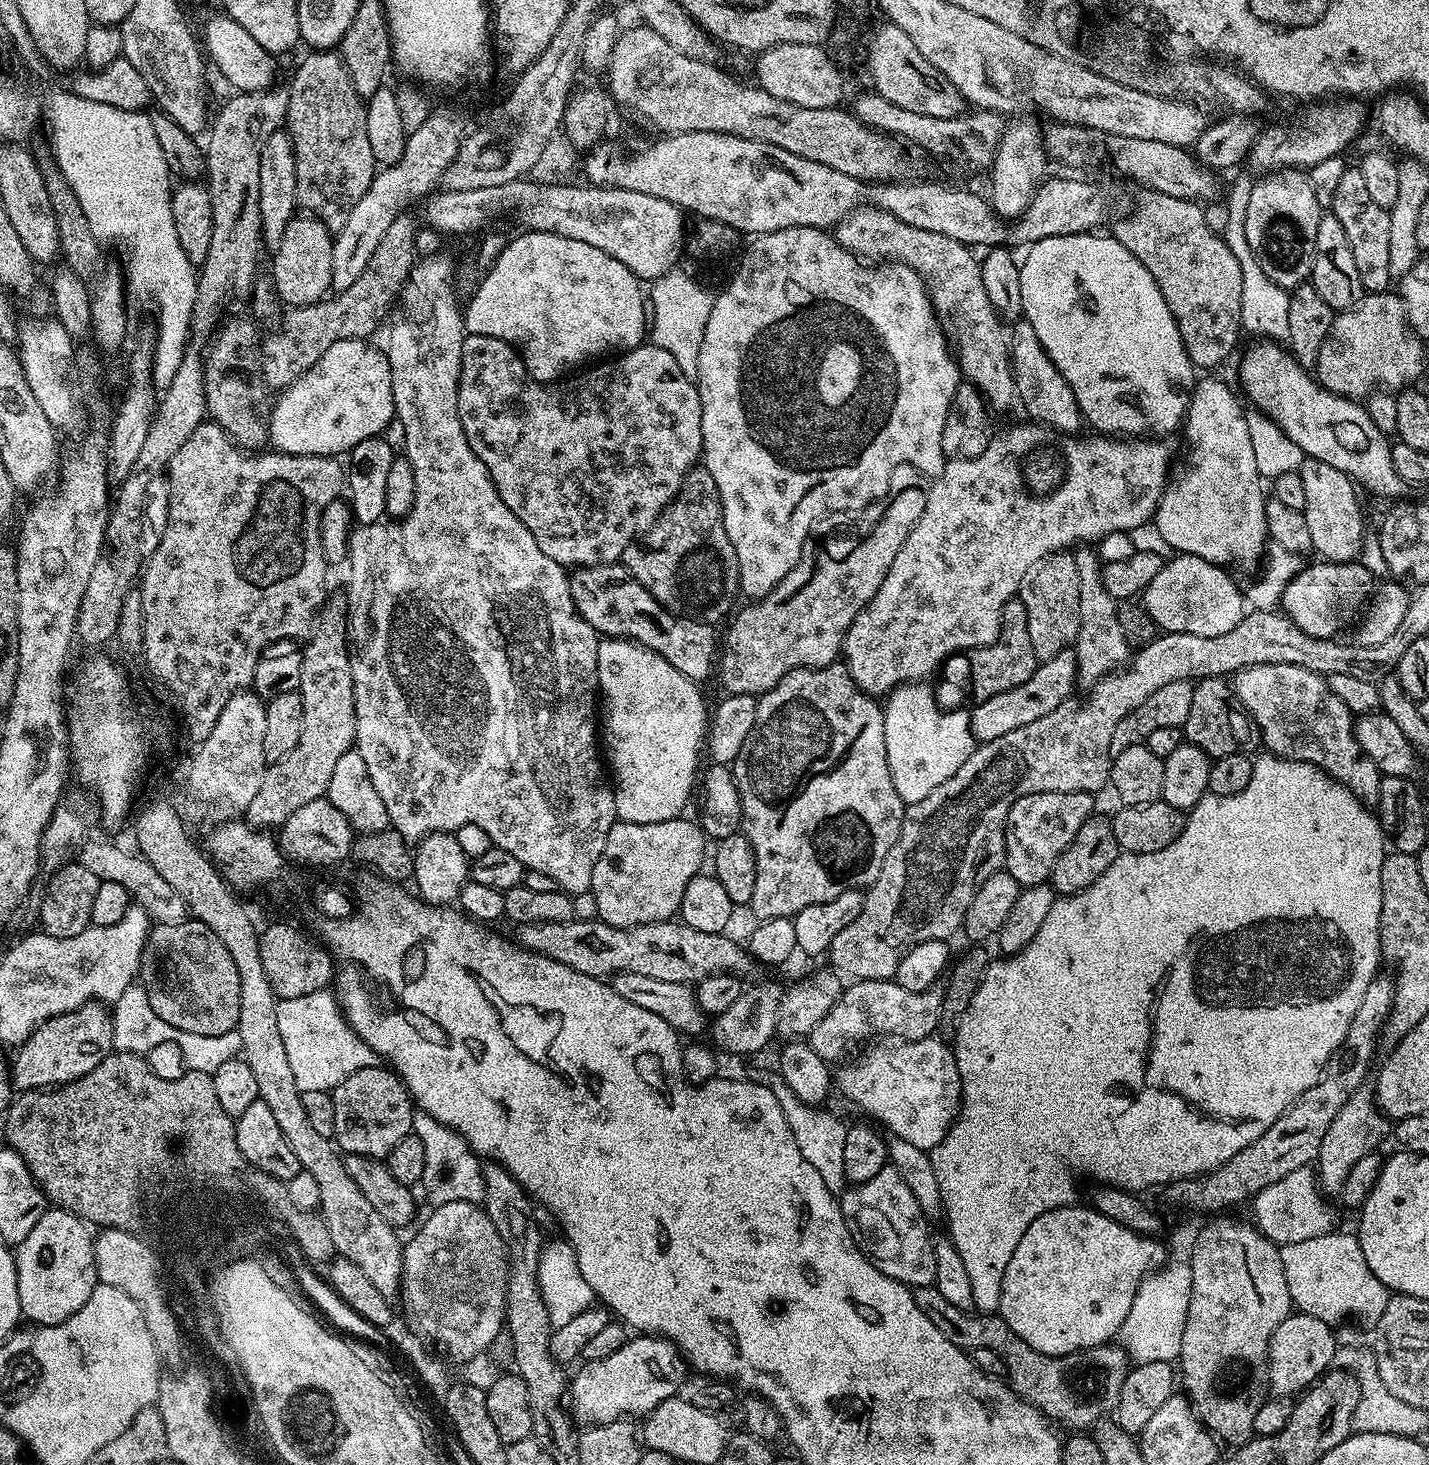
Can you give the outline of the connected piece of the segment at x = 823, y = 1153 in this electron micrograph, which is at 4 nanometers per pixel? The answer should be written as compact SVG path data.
M771 1070L762 1076L762 1083L771 1090L774 1098L778 1098L778 1102L786 1114L786 1122L794 1134L794 1142L798 1142L798 1150L802 1150L802 1158L806 1158L806 1162L810 1162L810 1166L814 1166L814 1170L818 1170L822 1182L826 1182L826 1186L833 1194L843 1193L848 1184L844 1152L846 1151L846 1134L849 1125L843 1124L838 1117L831 1116L828 1112L820 1112L824 1110L819 1110L810 1104L803 1104L775 1071Z

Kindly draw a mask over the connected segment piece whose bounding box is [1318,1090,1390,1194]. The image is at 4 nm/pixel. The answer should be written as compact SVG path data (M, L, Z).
M1367 1090L1356 1092L1346 1102L1346 1106L1338 1112L1338 1118L1330 1122L1330 1130L1326 1130L1326 1138L1322 1138L1318 1157L1318 1183L1325 1193L1338 1194L1342 1186L1346 1186L1346 1174L1366 1154L1377 1151L1380 1143L1390 1136L1390 1121L1380 1110L1373 1093Z

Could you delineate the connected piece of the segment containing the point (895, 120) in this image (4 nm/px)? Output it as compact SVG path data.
M874 92L857 98L853 113L867 126L884 131L899 139L910 140L926 151L950 160L956 167L970 172L987 171L1006 130L1005 117L987 110L961 113L954 118L931 118L930 115L916 114L914 111L902 110L892 102L887 102Z

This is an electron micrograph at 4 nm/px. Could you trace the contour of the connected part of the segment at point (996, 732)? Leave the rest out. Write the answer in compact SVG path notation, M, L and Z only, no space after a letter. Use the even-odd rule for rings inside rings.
M1065 650L1054 654L1054 658L1037 663L1034 674L1030 674L1030 678L1026 678L1026 682L1022 682L1022 686L1014 686L1014 690L1006 690L1002 694L994 694L994 698L979 701L975 705L977 708L971 709L970 712L972 735L976 737L977 741L983 742L1002 738L1002 734L1010 734L1010 730L1018 730L1018 726L1026 726L1029 722L1038 722L1038 718L1046 718L1046 714L1058 710L1058 706L1069 703L1071 696L1068 695L1075 688L1078 688L1075 651Z

